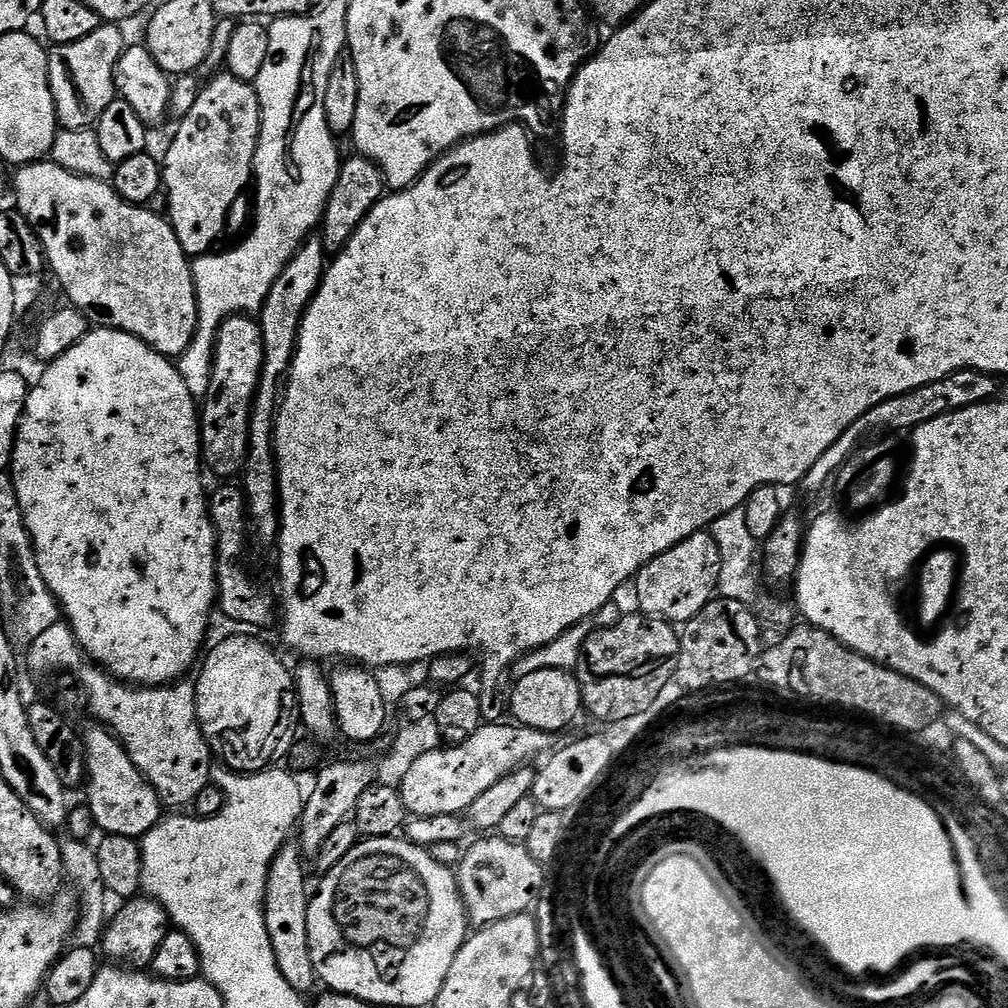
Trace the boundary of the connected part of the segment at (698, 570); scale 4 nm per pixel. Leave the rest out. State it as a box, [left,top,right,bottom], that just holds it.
[636,530,719,626]

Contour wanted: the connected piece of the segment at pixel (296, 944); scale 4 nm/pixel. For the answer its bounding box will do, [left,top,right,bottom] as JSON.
[264,842,317,994]

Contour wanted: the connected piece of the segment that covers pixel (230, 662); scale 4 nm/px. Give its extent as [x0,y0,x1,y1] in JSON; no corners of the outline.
[195,632,299,772]

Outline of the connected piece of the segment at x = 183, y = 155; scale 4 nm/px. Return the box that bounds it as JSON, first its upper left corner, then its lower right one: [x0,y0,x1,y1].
[162,74,260,258]

